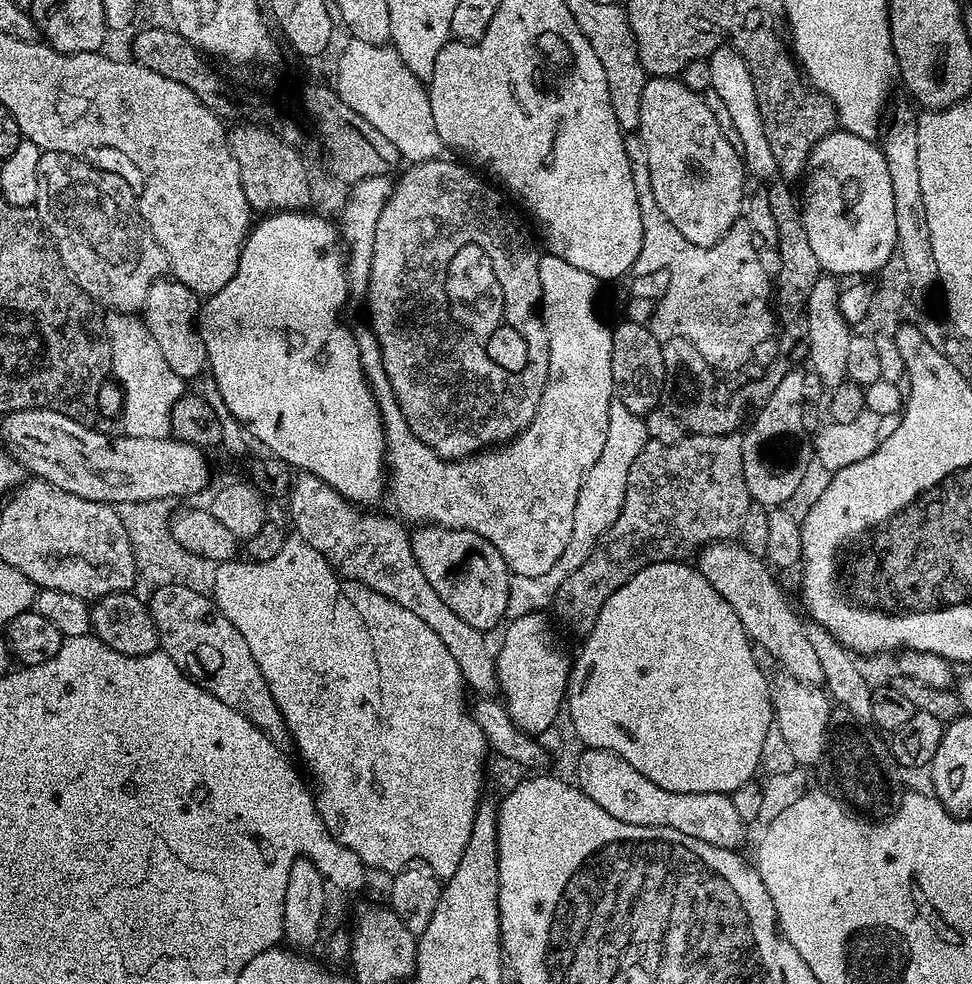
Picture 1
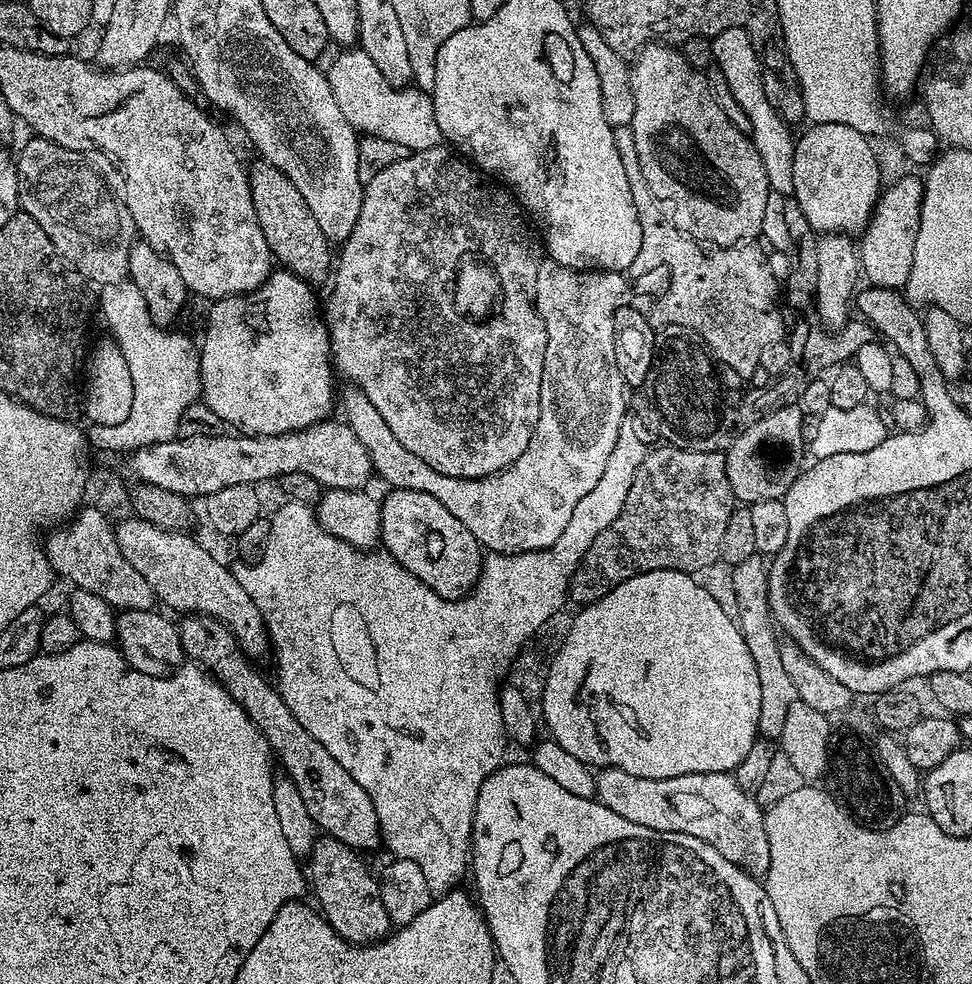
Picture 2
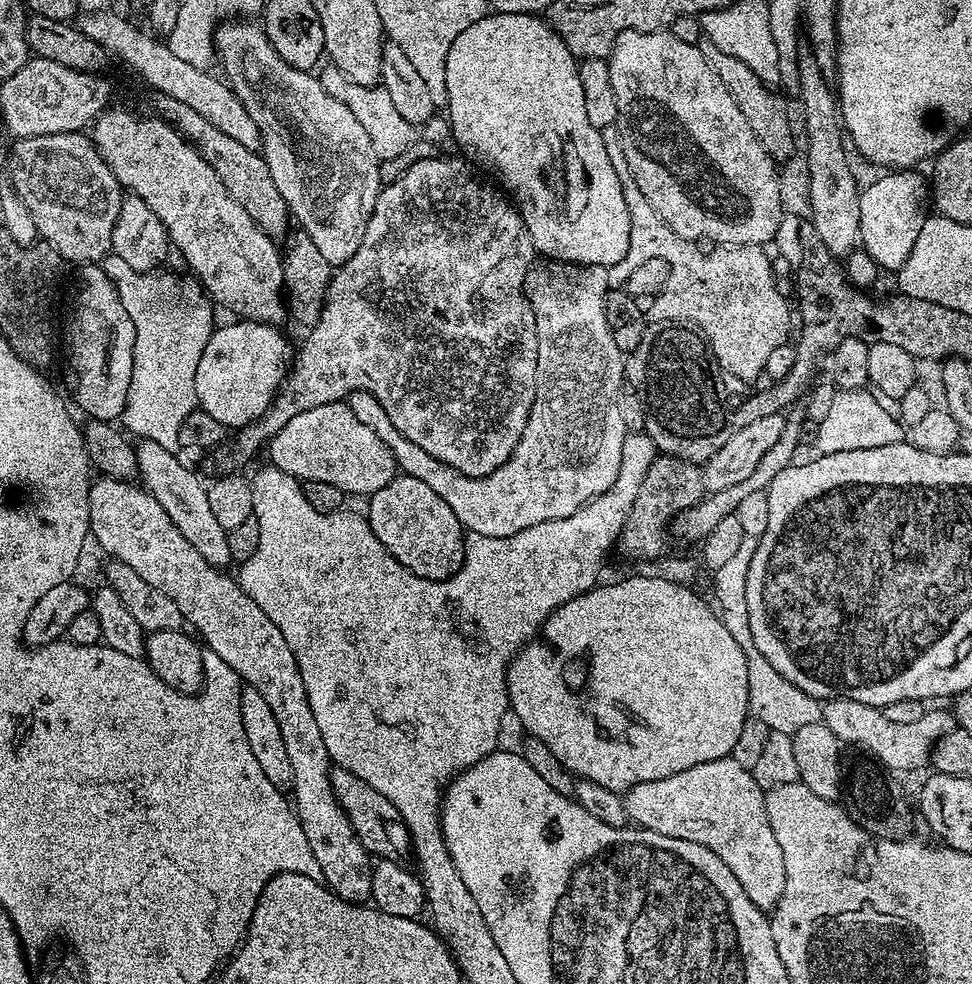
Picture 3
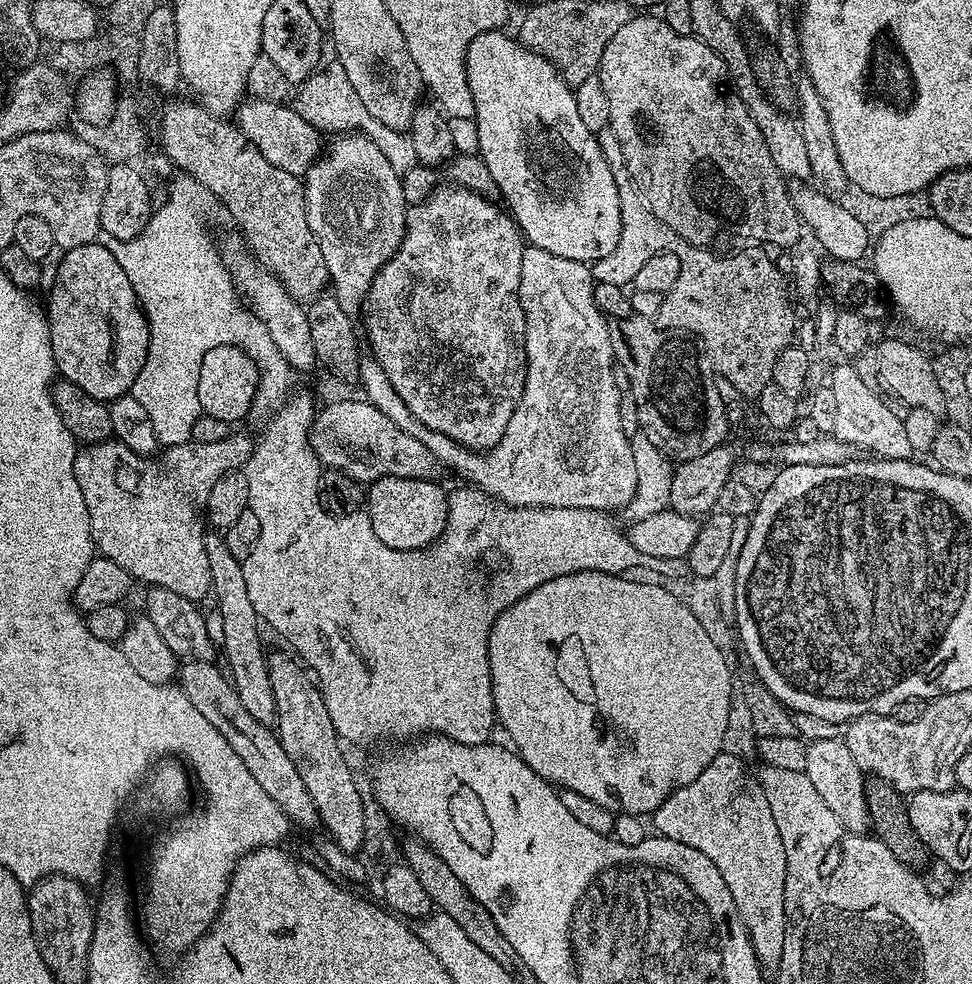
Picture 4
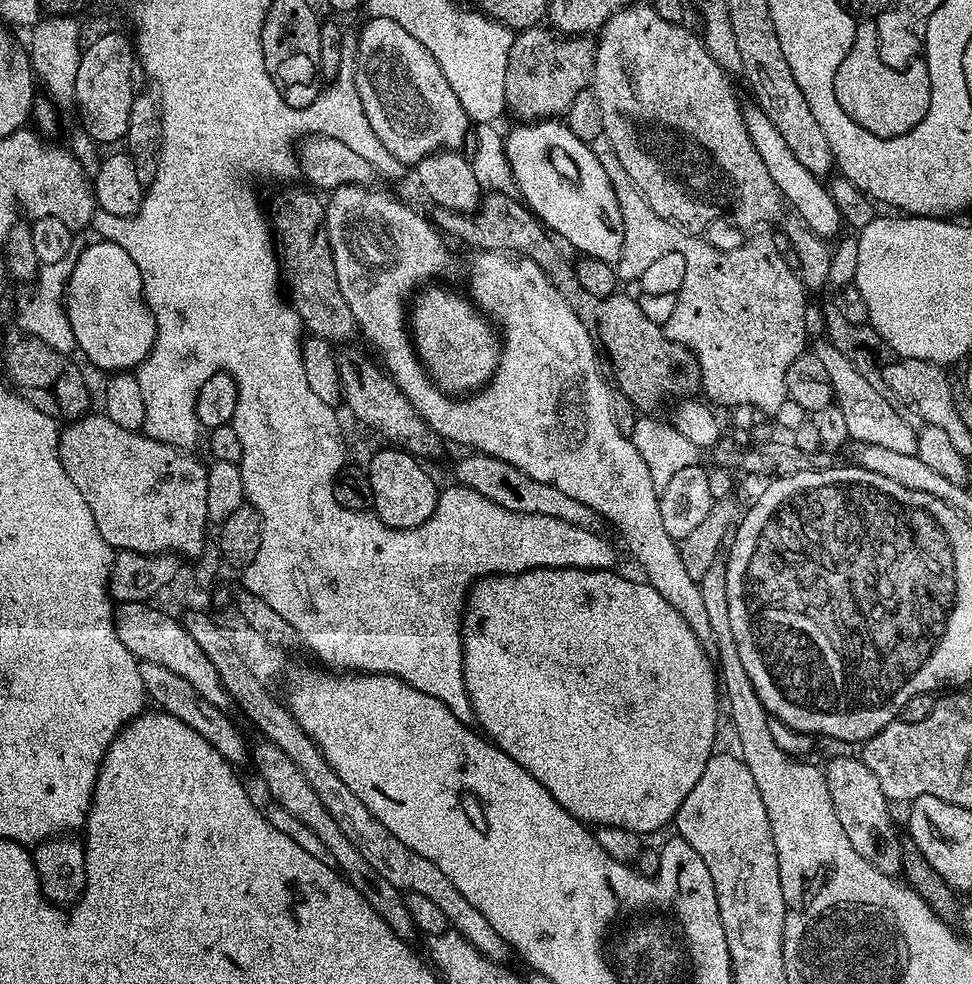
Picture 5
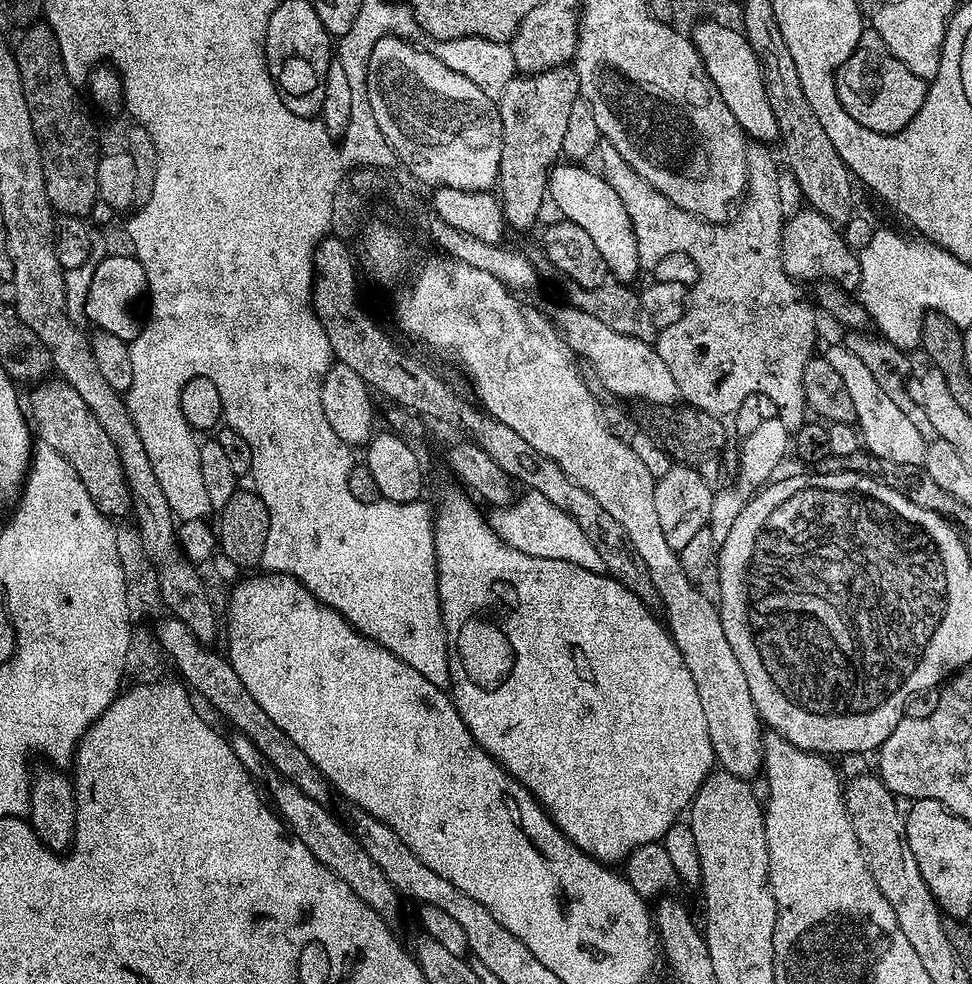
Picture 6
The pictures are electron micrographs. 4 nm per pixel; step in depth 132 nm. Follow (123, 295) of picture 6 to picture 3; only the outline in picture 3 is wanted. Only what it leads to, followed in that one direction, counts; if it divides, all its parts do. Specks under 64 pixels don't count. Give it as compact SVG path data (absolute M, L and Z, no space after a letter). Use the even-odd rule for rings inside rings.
M85 263L80 272L80 293L72 308L72 321L68 324L68 392L71 403L85 412L88 420L107 420L116 422L123 417L126 394L130 390L134 370L134 322L122 310L118 290L114 282L104 273L99 263Z

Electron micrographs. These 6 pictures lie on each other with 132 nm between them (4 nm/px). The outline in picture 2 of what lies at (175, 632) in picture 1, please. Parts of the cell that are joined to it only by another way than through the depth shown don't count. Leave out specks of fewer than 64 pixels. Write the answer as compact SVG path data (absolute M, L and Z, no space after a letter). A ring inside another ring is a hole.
M195 614L185 615L178 627L185 657L203 665L230 693L234 702L243 706L279 765L281 762L284 766L287 779L298 786L298 794L302 794L302 802L306 802L306 810L310 810L310 818L314 818L317 829L357 850L379 849L382 844L380 819L374 810L374 802L370 802L370 794L350 778L349 772L330 755L330 750L326 750L322 742L318 742L318 738L302 730L302 722L290 714L290 706L286 706L280 697L280 689L271 679L266 680L252 665L255 663L240 651L235 634L214 618Z

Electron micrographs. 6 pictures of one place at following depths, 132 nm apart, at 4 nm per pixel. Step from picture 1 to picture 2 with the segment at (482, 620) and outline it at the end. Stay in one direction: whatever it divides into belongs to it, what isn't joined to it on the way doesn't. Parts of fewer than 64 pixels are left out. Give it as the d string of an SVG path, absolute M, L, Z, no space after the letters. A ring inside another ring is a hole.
M391 489L388 497L380 500L380 544L383 551L394 557L402 567L410 570L434 594L447 600L458 600L468 595L480 577L485 553L480 543L438 502L422 490Z

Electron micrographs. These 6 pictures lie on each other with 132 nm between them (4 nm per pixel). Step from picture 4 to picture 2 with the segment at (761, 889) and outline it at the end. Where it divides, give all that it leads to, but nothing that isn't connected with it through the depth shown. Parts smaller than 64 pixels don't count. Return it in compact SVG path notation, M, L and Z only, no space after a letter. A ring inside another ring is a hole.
M602 768L595 773L595 799L602 806L614 810L621 818L629 822L638 822L638 826L646 826L650 830L659 832L677 832L690 834L694 838L702 838L722 858L730 858L734 866L743 872L749 872L757 878L767 877L770 870L770 842L766 838L764 825L765 809L757 802L755 795L742 789L730 772L711 772L710 774L682 774L678 778L638 778L634 774L626 774L626 770L617 768Z

